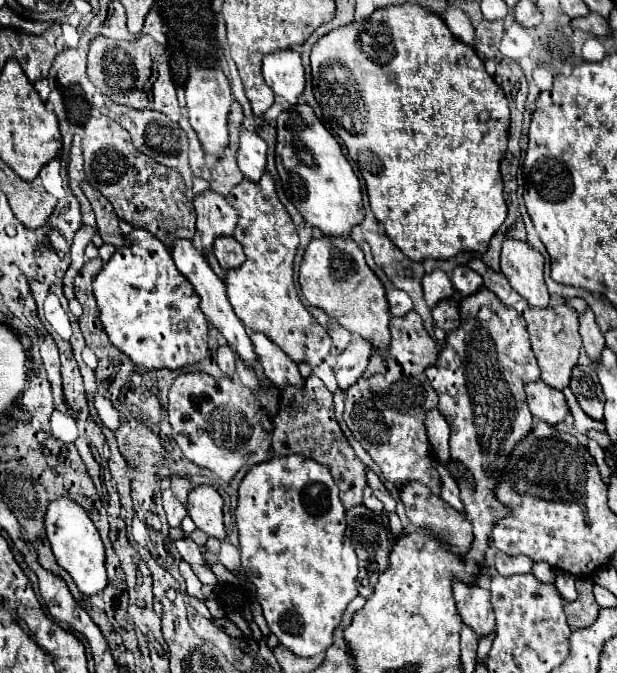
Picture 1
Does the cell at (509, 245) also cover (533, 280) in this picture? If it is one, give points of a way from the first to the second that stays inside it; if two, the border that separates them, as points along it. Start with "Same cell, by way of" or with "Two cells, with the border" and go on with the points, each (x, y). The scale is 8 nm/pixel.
Same cell, by way of (531, 279)

